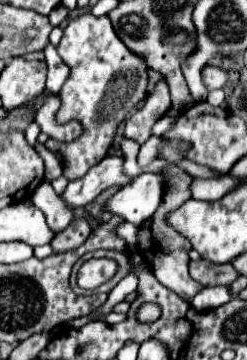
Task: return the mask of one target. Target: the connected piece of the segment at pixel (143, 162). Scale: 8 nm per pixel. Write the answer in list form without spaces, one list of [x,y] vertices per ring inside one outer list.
[[[152,136],[146,144],[142,144],[140,148],[140,154],[138,154],[138,166],[144,170],[144,172],[158,172],[160,168],[164,168],[168,162],[164,158],[158,158],[160,154],[160,148],[164,146],[162,142],[162,136]]]

